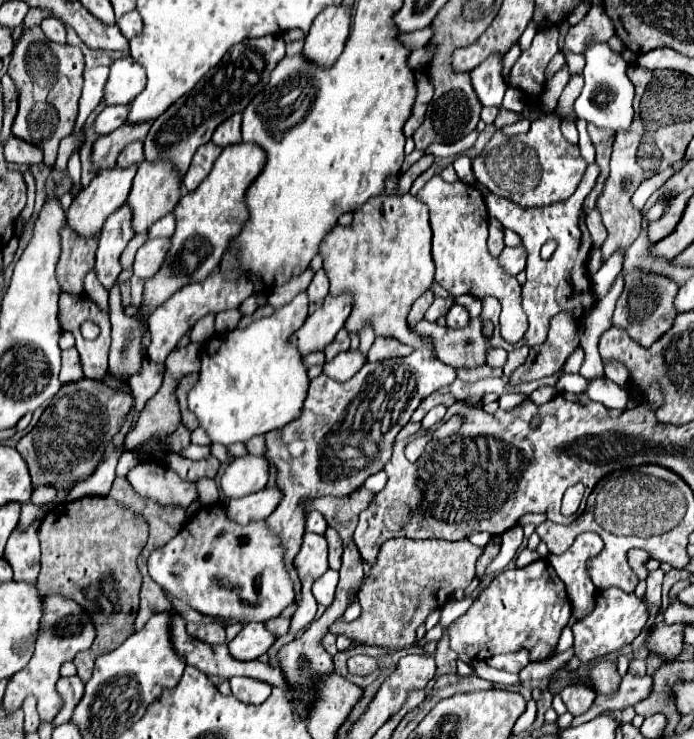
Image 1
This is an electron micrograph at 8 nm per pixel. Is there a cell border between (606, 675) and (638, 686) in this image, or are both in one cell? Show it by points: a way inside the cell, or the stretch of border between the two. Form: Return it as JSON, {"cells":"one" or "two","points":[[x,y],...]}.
{"cells":"two","points":[[597,695],[609,696],[610,694],[616,693],[617,689],[619,689],[619,685],[621,684],[622,678]]}

